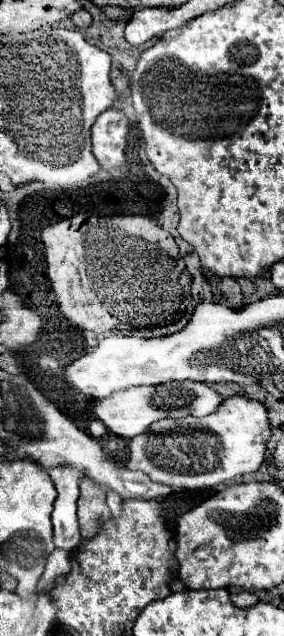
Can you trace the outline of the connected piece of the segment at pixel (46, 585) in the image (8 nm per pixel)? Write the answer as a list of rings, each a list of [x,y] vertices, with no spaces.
[[[55,549],[47,557],[47,567],[45,567],[45,573],[39,581],[39,591],[49,591],[53,585],[53,579],[63,577],[65,571],[69,571],[69,553],[63,549]]]

